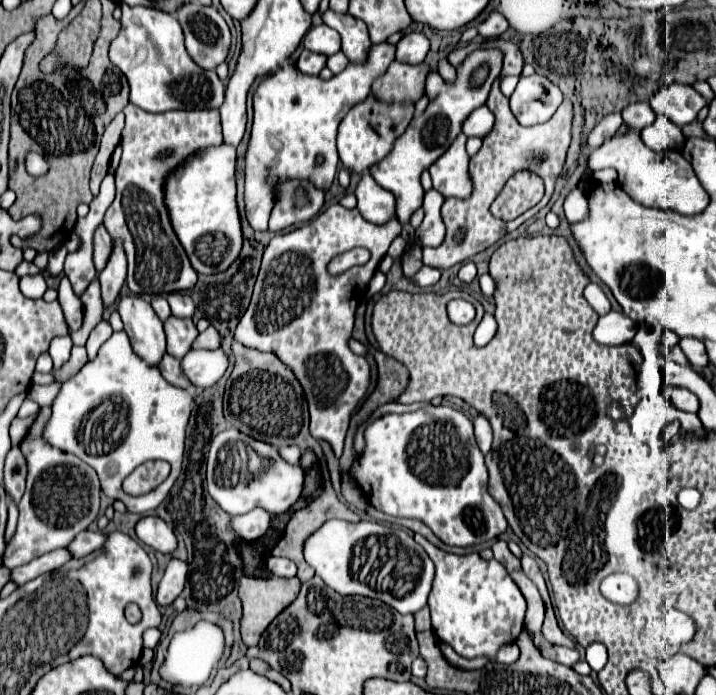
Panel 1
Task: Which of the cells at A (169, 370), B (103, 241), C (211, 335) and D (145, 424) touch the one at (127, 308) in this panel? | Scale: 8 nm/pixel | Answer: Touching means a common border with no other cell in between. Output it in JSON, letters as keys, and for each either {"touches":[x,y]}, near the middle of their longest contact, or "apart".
{"A":{"touches":[161,358]},"B":"apart","C":"apart","D":{"touches":[137,352]}}

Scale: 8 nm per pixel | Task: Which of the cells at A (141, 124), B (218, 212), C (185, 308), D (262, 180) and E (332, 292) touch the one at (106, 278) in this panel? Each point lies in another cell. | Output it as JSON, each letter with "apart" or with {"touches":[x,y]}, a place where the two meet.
{"A":{"touches":[125,256]},"B":"apart","C":"apart","D":"apart","E":"apart"}

